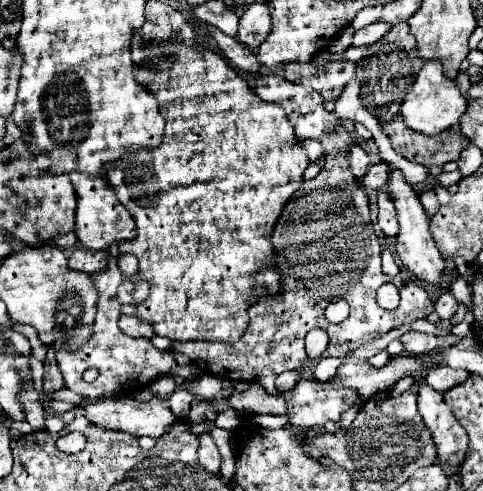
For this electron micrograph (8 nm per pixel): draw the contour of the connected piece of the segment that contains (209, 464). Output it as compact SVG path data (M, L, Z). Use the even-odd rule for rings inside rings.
M201 434L199 436L199 464L209 470L211 474L219 474L219 466L221 466L221 458L219 458L219 450L211 438L211 434Z

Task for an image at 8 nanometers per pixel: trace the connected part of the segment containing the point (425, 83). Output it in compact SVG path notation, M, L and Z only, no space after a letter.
M429 60L421 68L421 72L413 84L413 90L405 96L405 100L401 104L401 118L405 120L405 124L411 130L427 134L427 136L435 136L435 134L455 126L459 122L459 118L463 116L465 108L467 108L467 100L461 96L455 82L443 74L441 62Z

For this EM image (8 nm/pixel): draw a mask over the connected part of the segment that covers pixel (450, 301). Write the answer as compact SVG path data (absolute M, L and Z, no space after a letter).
M449 292L441 294L435 302L435 312L441 316L441 320L449 320L457 312L457 308L459 308L459 302Z

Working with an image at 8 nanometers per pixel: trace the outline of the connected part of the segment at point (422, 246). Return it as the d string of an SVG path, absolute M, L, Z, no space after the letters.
M389 166L391 168L391 176L389 176L389 192L391 192L391 198L395 202L395 208L397 208L397 216L399 216L399 234L397 234L397 244L395 244L395 252L401 260L401 264L413 274L417 276L419 280L427 282L427 284L437 284L443 270L445 270L445 262L441 258L441 252L437 250L435 242L433 242L433 236L431 236L431 230L429 230L429 216L425 214L415 190L405 182L403 174Z

